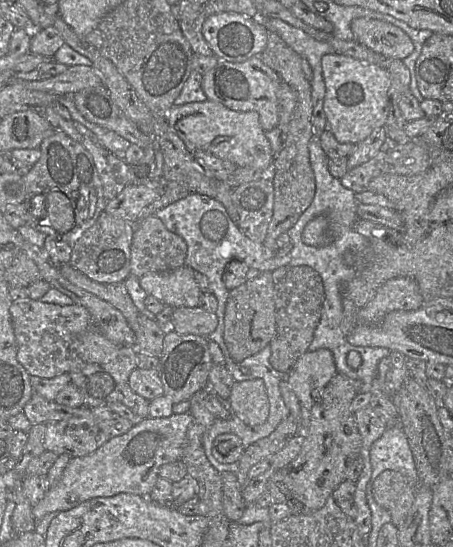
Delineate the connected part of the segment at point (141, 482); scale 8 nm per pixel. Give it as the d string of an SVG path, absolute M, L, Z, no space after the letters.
M189 412L166 418L146 417L126 433L106 441L93 453L70 458L59 481L32 506L33 517L39 520L47 514L69 510L94 497L110 497L118 493L148 497L159 477L159 467L181 459L190 424Z

